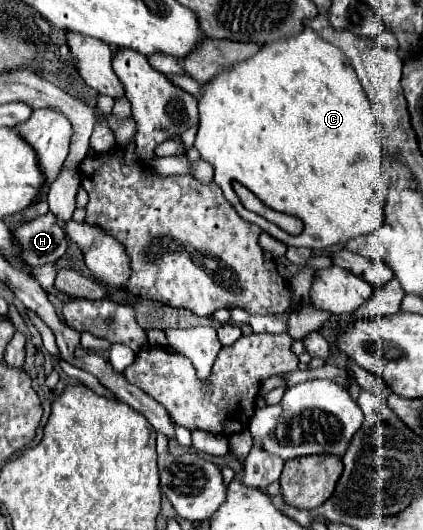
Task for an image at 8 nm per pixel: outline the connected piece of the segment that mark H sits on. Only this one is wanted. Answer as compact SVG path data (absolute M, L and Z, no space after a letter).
M46 213L16 229L24 261L34 267L54 263L66 251L66 235L60 229L56 215Z

